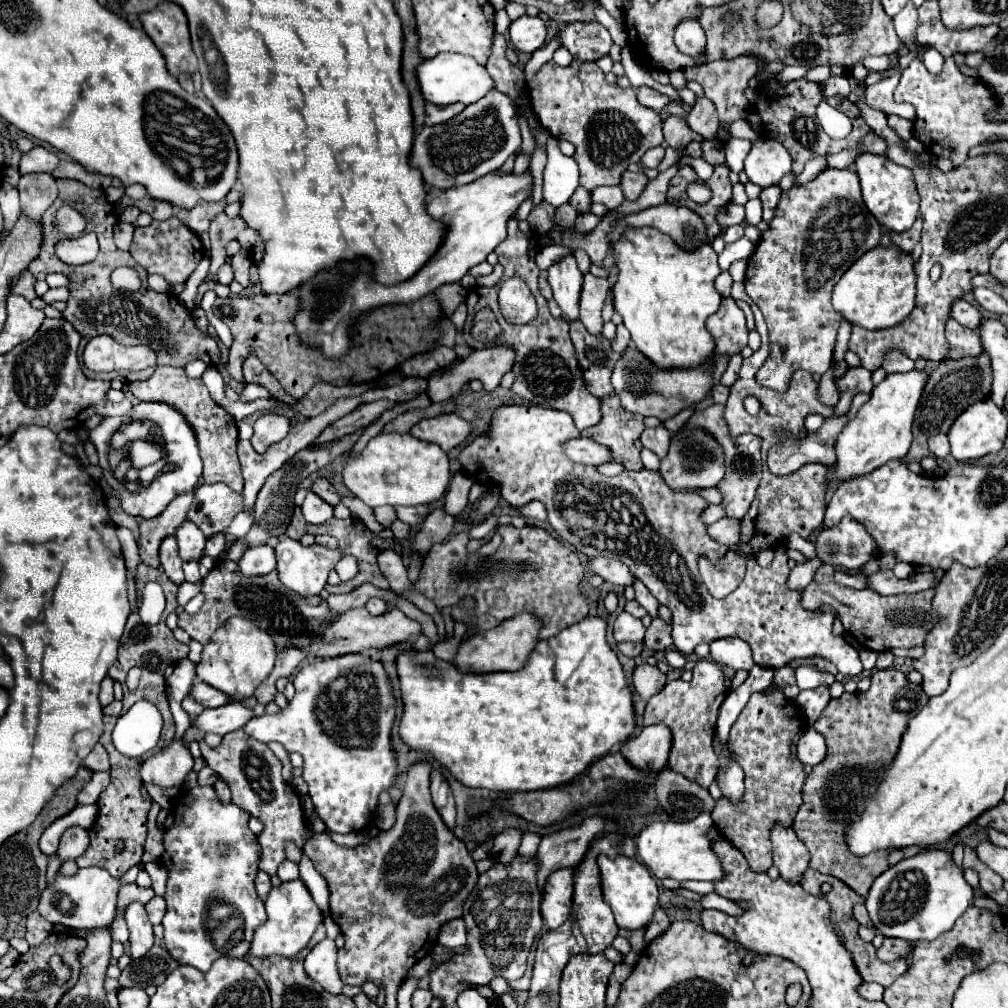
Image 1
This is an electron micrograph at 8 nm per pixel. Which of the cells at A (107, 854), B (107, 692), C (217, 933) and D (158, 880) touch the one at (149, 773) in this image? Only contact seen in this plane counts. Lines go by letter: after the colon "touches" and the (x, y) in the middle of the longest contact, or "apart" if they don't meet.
A: touches (139, 771)
B: apart
C: touches (187, 776)
D: apart

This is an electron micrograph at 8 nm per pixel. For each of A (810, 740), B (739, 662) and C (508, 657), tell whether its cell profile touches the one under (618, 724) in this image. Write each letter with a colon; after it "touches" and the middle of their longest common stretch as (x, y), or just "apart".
A: apart
B: apart
C: touches (497, 670)

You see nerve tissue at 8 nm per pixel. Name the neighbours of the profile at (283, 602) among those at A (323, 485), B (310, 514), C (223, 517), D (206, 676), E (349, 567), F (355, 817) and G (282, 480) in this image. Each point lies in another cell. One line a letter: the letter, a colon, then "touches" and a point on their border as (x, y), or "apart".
A: apart
B: apart
C: apart
D: touches (248, 620)
E: apart
F: touches (336, 656)
G: touches (231, 559)

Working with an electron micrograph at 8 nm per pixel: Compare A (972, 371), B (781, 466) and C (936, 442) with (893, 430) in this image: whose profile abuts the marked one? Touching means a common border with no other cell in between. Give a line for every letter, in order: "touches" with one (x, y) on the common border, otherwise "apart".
A: touches (914, 417)
B: touches (840, 433)
C: apart

